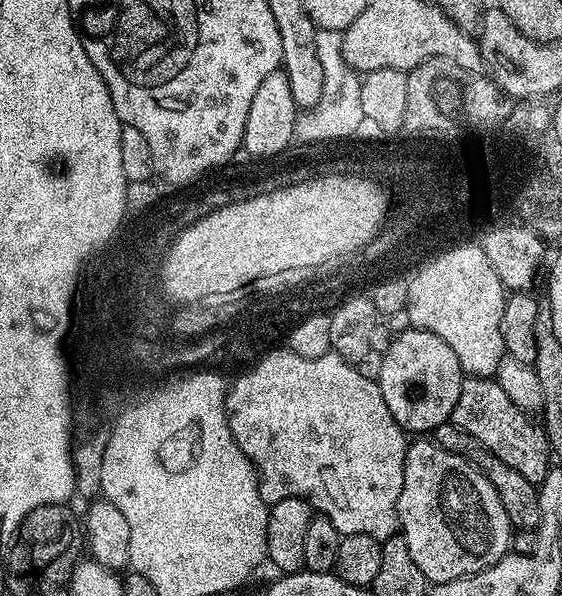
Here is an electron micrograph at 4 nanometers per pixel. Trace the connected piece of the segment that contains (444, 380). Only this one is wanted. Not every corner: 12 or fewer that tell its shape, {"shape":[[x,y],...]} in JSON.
{"shape":[[412,327],[376,380],[401,429],[450,421],[464,374],[456,351]]}

